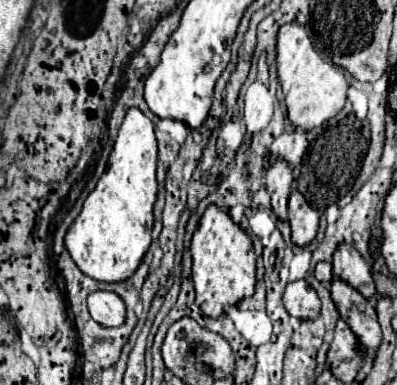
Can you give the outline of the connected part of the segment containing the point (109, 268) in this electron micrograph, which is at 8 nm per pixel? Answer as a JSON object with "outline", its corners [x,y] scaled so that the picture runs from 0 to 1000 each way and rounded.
{"outline":[[[332,278],[297,335],[267,444],[161,616],[166,652],[212,714],[242,730],[297,735],[343,709],[383,626],[383,538],[398,496],[393,408],[388,325],[353,283]]]}

